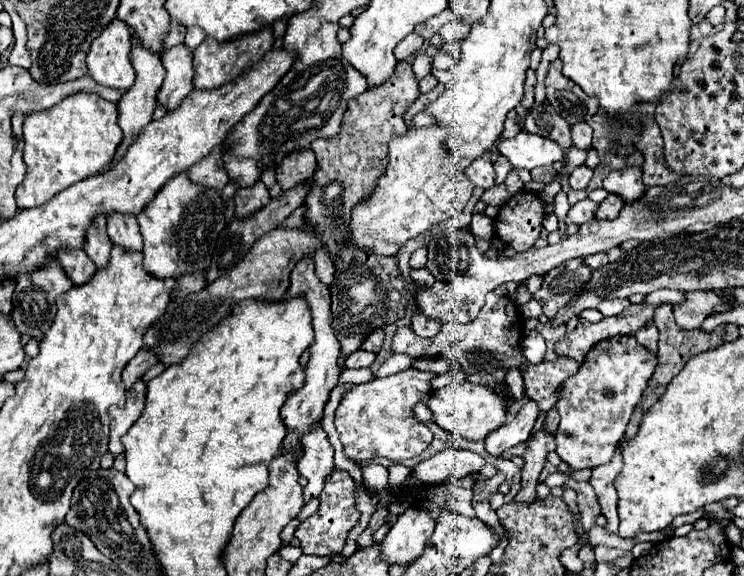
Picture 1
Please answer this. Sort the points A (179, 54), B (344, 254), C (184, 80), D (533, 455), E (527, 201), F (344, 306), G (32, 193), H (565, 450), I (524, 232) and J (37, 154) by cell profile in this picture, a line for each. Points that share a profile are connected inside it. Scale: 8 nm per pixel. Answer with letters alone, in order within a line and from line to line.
A C
B F
D
E I
G J
H

